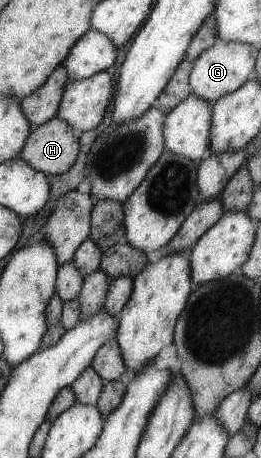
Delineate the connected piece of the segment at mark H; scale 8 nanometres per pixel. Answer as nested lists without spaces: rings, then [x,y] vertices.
[[[53,117],[44,125],[34,127],[21,157],[50,176],[66,173],[80,155],[82,135],[82,130],[77,130],[64,118]]]

